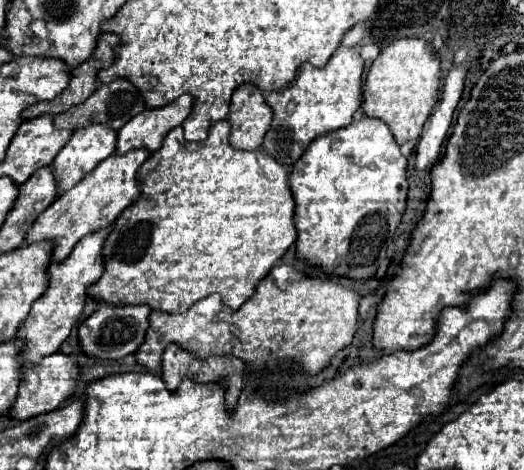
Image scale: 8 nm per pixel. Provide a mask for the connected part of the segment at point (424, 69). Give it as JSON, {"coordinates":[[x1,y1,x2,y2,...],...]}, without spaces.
{"coordinates":[[399,38,371,64,363,84,365,116,385,120,399,144,417,140,439,100,439,56,423,38]]}

